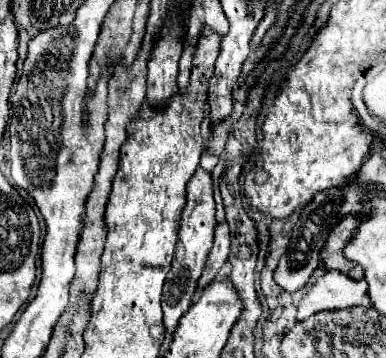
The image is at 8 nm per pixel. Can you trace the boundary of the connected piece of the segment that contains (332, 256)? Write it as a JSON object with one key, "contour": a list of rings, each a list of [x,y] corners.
{"contour":[[[354,214],[344,216],[328,234],[328,240],[320,252],[320,258],[322,258],[326,270],[338,270],[354,280],[362,280],[364,270],[360,270],[360,266],[356,266],[356,262],[348,262],[344,258],[342,250],[344,250],[348,238],[352,238],[358,224],[360,224],[360,216],[354,216]]]}

